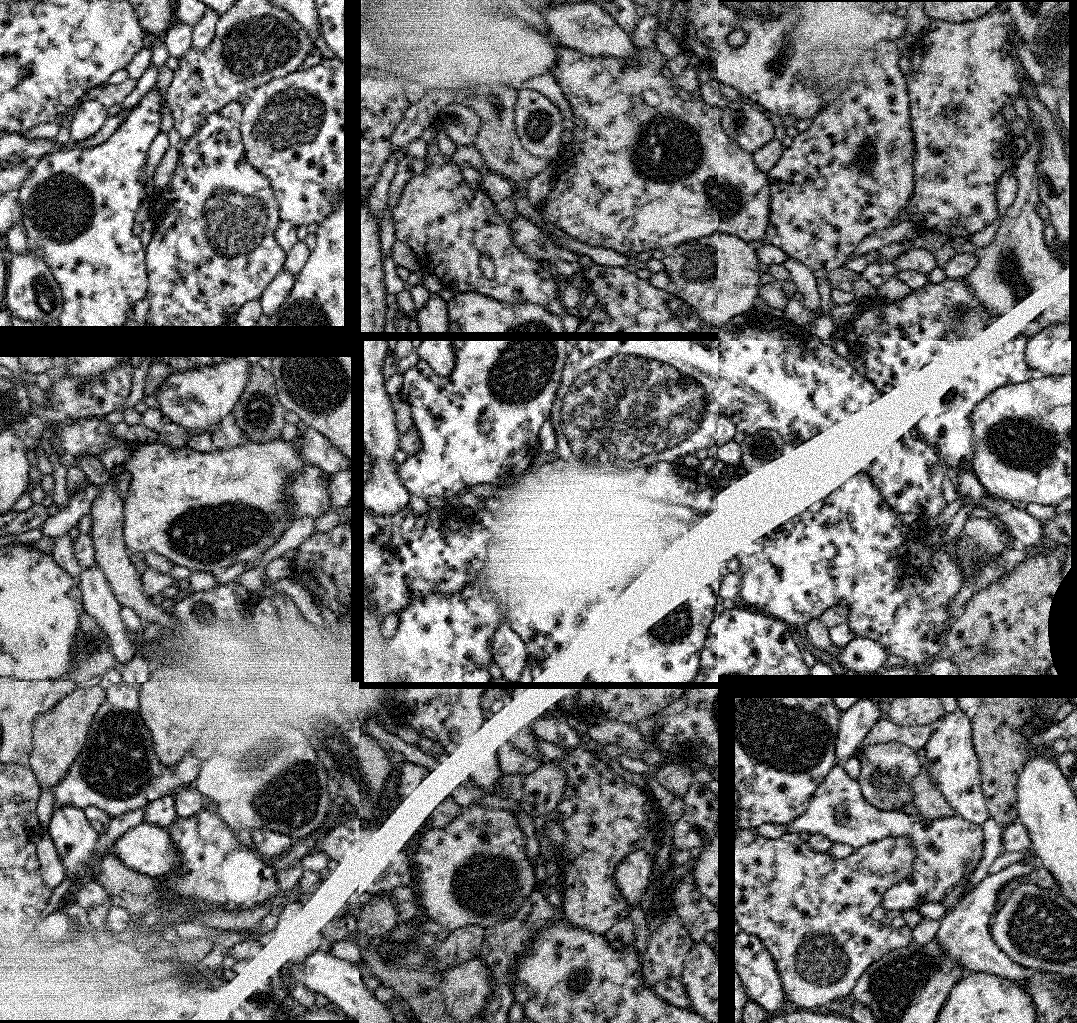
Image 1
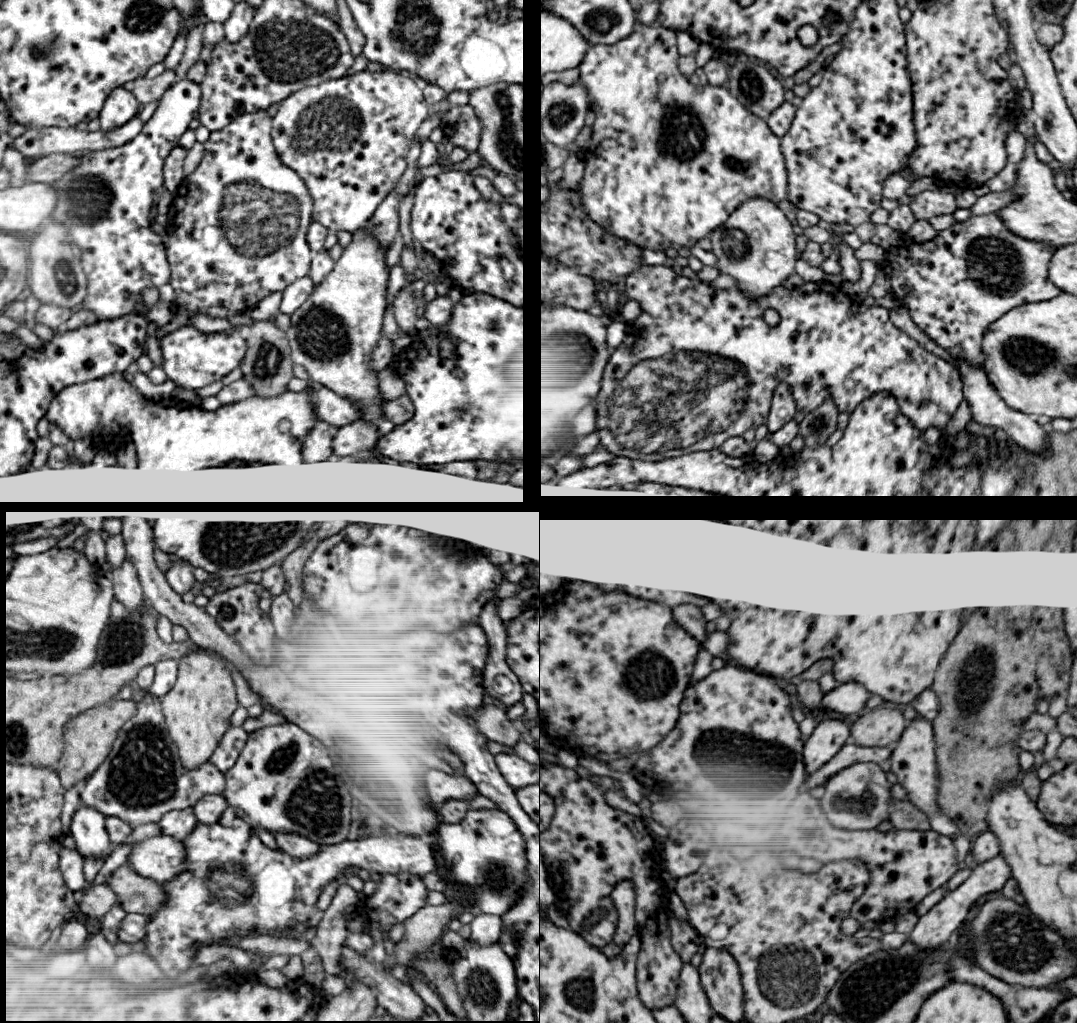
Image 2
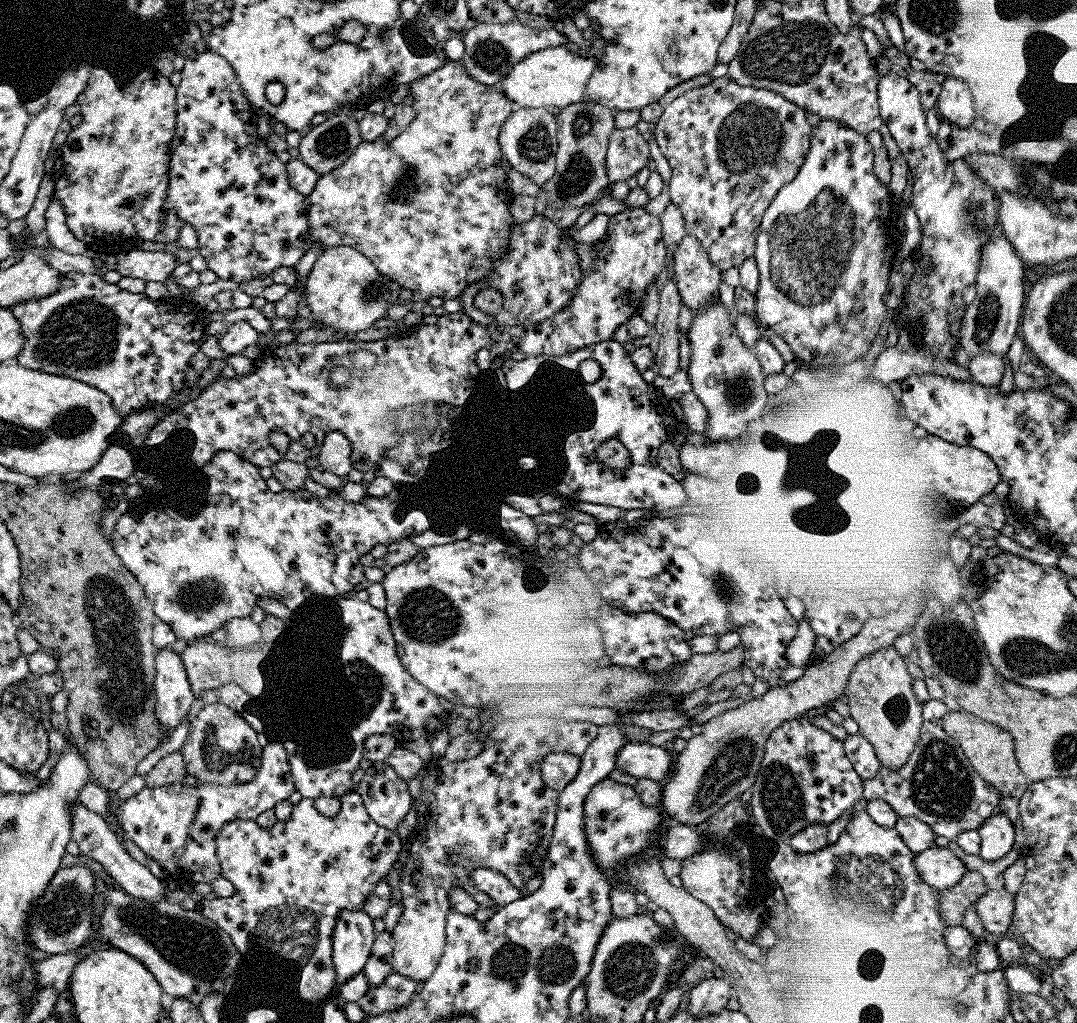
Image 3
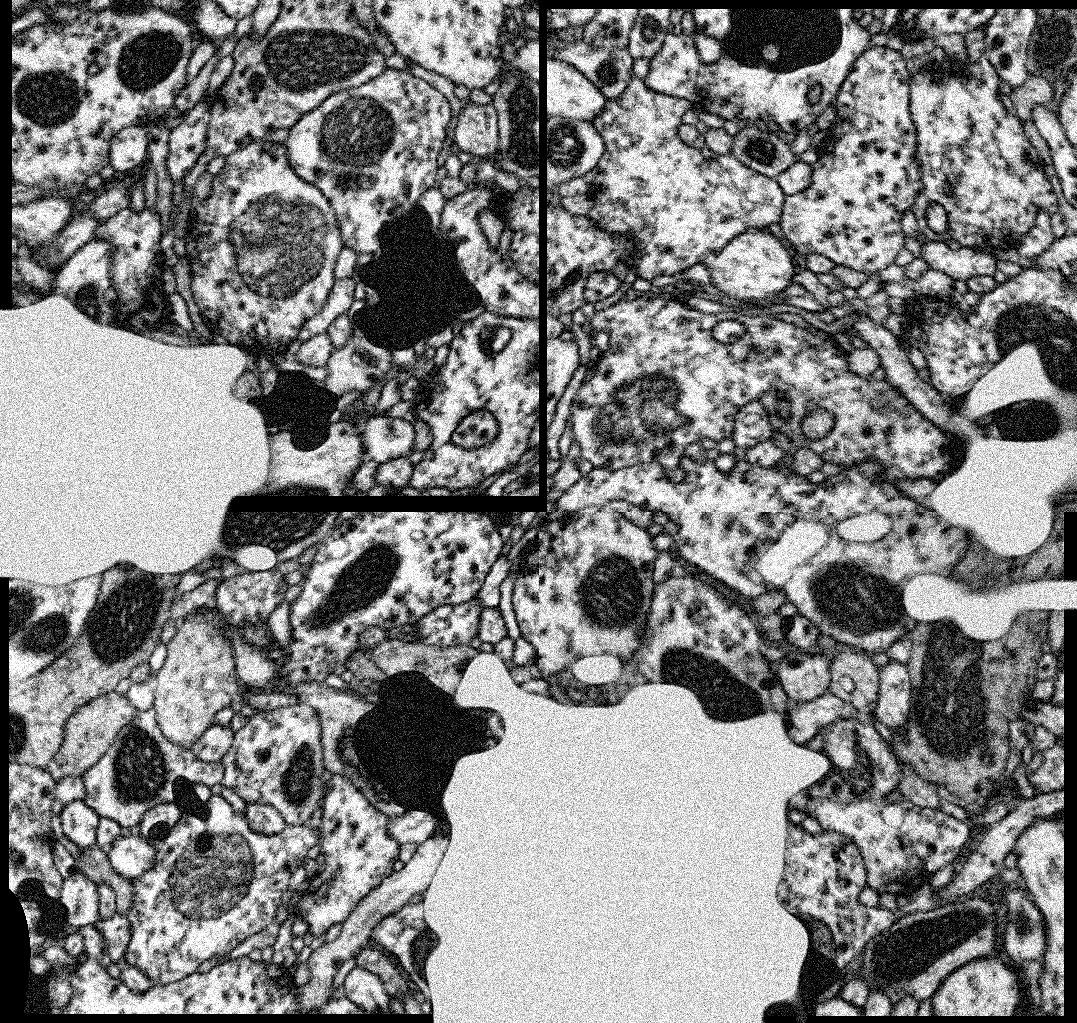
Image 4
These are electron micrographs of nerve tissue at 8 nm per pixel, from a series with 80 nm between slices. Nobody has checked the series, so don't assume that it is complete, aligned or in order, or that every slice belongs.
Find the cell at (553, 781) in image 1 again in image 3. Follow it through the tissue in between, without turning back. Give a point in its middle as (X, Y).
(558, 770)

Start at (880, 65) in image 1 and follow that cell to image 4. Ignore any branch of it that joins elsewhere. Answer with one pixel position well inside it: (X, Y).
(847, 221)

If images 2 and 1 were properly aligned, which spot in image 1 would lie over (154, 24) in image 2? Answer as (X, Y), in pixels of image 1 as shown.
(123, 28)

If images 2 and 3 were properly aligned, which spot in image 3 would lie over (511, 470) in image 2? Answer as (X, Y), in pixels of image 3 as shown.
(566, 511)

